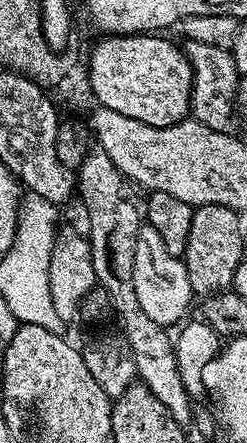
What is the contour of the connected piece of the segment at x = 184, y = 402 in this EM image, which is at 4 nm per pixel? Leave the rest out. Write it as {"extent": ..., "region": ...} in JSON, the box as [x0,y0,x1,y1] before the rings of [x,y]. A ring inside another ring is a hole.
{"extent":[76,149,192,427],"region":[[[89,149],[77,169],[76,190],[90,213],[94,272],[99,285],[104,286],[110,304],[120,314],[122,334],[134,352],[137,377],[158,397],[168,414],[182,427],[189,427],[192,420],[192,396],[182,383],[178,372],[175,343],[171,333],[150,319],[139,303],[134,285],[134,252],[142,225],[140,214],[133,202],[124,194],[126,182],[121,171],[104,150]],[[192,401],[192,402],[191,402]]]}

